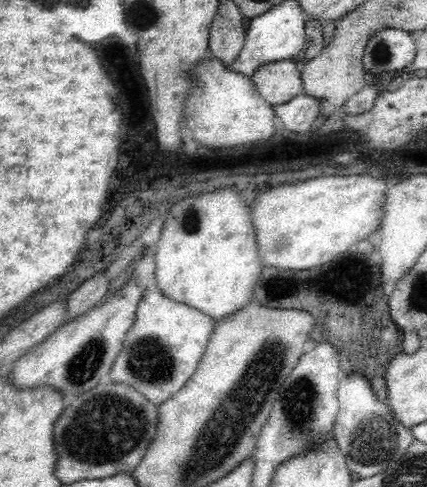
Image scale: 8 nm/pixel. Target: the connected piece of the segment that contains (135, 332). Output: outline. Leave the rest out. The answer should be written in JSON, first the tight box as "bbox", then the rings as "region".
{"bbox":[106,288,214,404],"region":[[[156,288],[139,301],[131,328],[124,334],[122,346],[113,361],[106,381],[124,384],[139,392],[151,404],[161,404],[195,374],[214,331],[209,316],[191,306],[173,302]]]}

